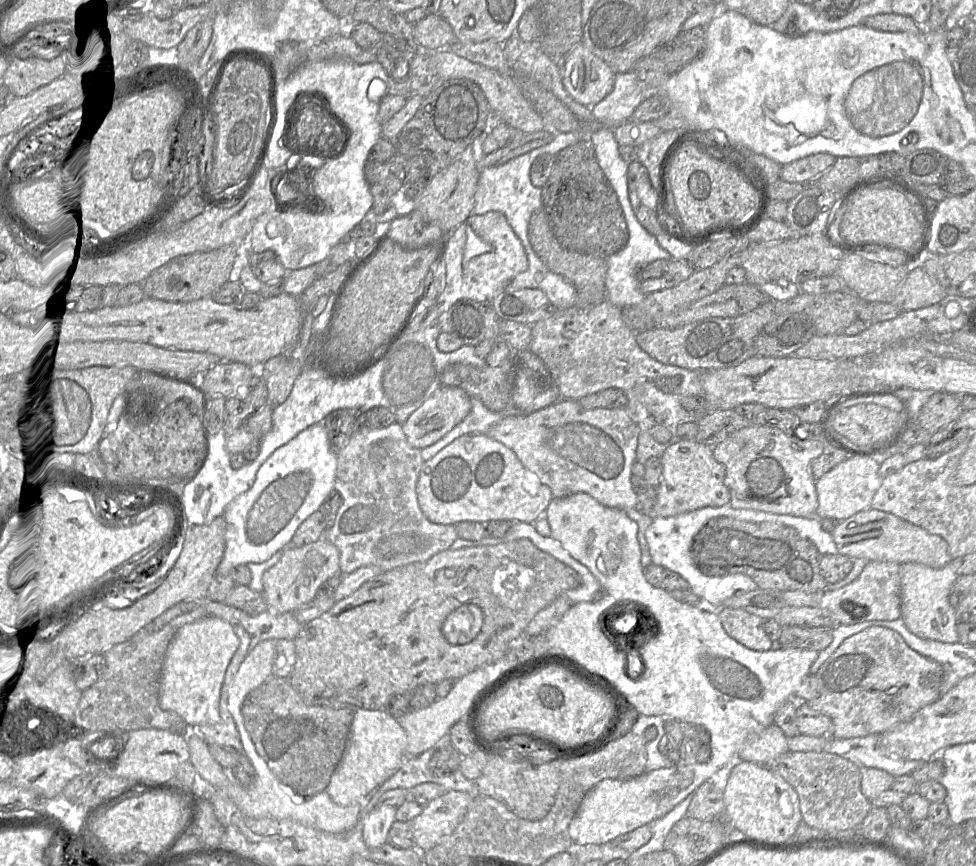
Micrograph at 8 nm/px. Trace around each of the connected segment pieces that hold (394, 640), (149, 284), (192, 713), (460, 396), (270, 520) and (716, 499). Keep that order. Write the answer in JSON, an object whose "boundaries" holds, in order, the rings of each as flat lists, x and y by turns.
{"boundaries":[[[517,539,496,545,447,549,425,561,410,563,376,575,350,596,337,601,330,610,304,624,294,639,296,662,288,680,308,704,352,710,383,710,393,695,410,692,419,685,436,685,445,679,459,680,476,669,493,667,506,655,511,645,524,635,529,623,539,611,563,592,575,589,580,584,581,578,575,570,537,548,529,539]],[[225,245,211,251,176,257,153,271,142,282,144,297,169,302,189,302,211,295,232,278,239,245]],[[207,616,182,626,169,644,161,669,159,691,161,708,179,715,191,729,196,729,199,725,219,723,221,689,228,665,238,647,239,639,233,625,221,618]],[[441,386,402,424,407,442,418,449,436,443,460,423,469,414,470,410,471,398,463,389]],[[324,423,309,426,277,448,259,468,253,486,231,501,223,513,227,523,225,550,216,574,230,575,232,569,240,564,265,562,288,545,301,523,318,511,329,494,335,490,336,471,337,452]],[[679,439,660,456,662,476,657,487,655,517,673,517,704,507,730,505,731,495,726,487,725,467,713,456,712,447,696,440]]]}

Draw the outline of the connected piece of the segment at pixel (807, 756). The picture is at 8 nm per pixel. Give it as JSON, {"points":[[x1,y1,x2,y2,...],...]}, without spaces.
{"points":[[788,751,773,760,769,768,782,776,797,792,803,822,820,831,854,829,873,807,861,791,861,769,836,754]]}

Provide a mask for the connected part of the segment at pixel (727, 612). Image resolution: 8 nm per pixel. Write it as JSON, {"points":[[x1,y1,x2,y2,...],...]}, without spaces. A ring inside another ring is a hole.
{"points":[[722,608,718,616,726,633,743,646,754,651,773,650,764,629,764,619,743,609]]}

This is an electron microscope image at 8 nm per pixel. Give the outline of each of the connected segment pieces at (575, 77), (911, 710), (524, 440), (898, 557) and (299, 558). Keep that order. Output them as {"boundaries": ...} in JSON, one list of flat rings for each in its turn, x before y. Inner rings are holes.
{"boundaries":[[[582,41,567,53,562,82,577,102,592,107,612,91,614,81,612,69]],[[869,627,845,639,819,667,814,674,818,679,818,697,800,703,828,716,833,724,834,737,848,739,878,735,909,720,957,684,957,677,948,664,943,666,929,660,911,649,896,631,886,627]],[[559,399,555,403,534,412,505,416,497,425,492,427,486,435,510,448,521,463,528,470,535,473,539,479,550,488,554,497,565,497,575,493,587,493,607,507,623,510,635,508,637,494,631,480,631,469,633,463,636,461,639,428,636,423,632,421,624,408,586,409,578,404,577,400]],[[873,507,860,511,845,520,840,520,832,536,839,553,851,558,894,562,900,565,913,562,935,569,942,568,953,560,948,543,939,535]],[[325,537,301,547,290,547,281,559,263,575,263,594,268,610,295,612,312,601,321,586,340,572,340,552]]]}

